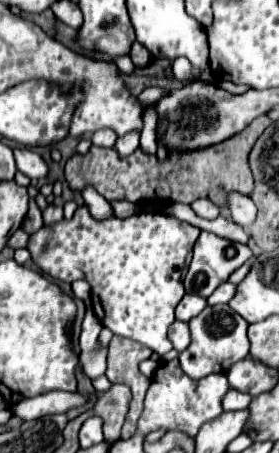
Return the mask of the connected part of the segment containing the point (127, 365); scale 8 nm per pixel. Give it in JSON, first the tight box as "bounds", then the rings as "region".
{"bounds":[106,335,150,437],"region":[[[114,335],[110,341],[108,349],[108,369],[106,375],[110,383],[124,383],[132,391],[132,401],[130,401],[130,411],[124,419],[122,425],[122,437],[134,435],[134,427],[138,421],[138,415],[142,413],[142,399],[146,395],[146,389],[150,385],[150,379],[144,377],[138,369],[138,363],[150,357],[150,349],[130,341],[126,337]]]}

